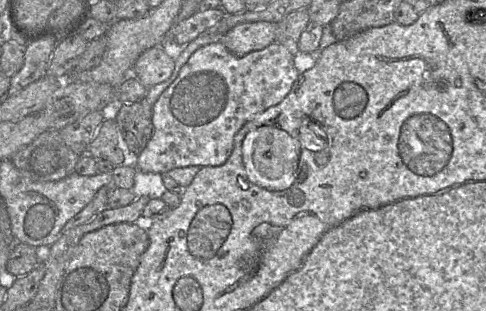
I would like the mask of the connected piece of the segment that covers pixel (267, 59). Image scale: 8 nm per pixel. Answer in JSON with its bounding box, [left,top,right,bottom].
[132,41,299,174]

